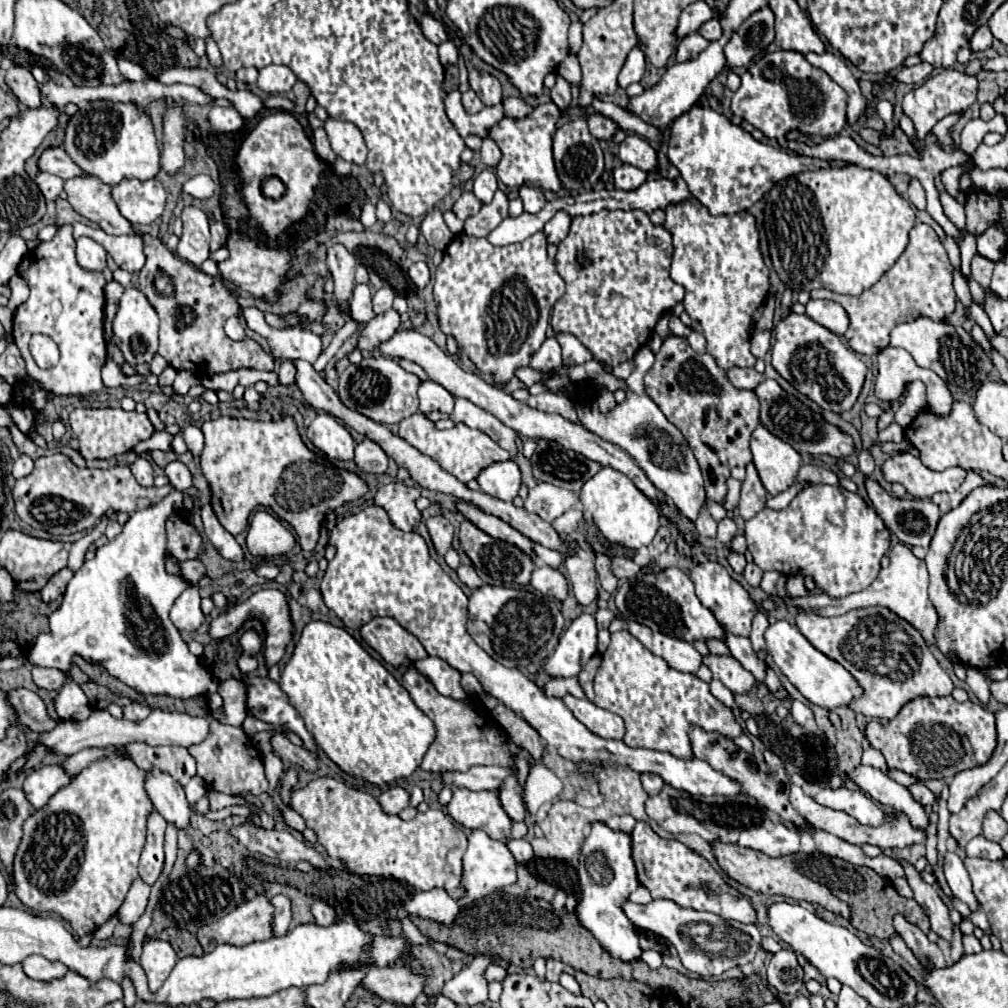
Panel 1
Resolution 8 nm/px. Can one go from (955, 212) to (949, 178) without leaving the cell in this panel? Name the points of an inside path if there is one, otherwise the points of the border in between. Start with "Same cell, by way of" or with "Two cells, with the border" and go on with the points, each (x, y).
Two cells, with the border (941, 174), (941, 180), (944, 189), (952, 197), (954, 197), (954, 199), (957, 199), (959, 202), (962, 202)

